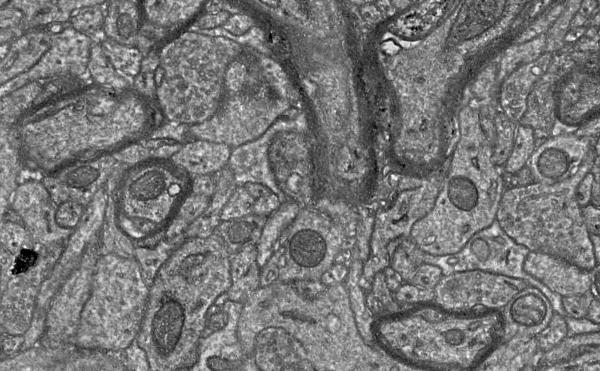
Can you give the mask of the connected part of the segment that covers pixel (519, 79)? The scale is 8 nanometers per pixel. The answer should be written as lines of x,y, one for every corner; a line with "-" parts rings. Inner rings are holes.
544,52
538,59
522,65
505,78
499,91
499,108
514,122
527,109
527,97
534,84
545,74
553,54

